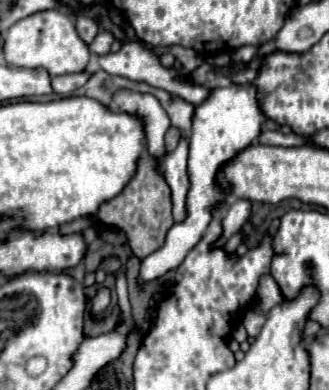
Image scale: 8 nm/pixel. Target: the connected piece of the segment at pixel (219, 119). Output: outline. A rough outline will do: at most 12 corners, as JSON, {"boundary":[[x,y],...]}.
{"boundary":[[254,83],[194,105],[186,217],[140,261],[144,287],[180,267],[212,211],[218,173],[262,133]]}

